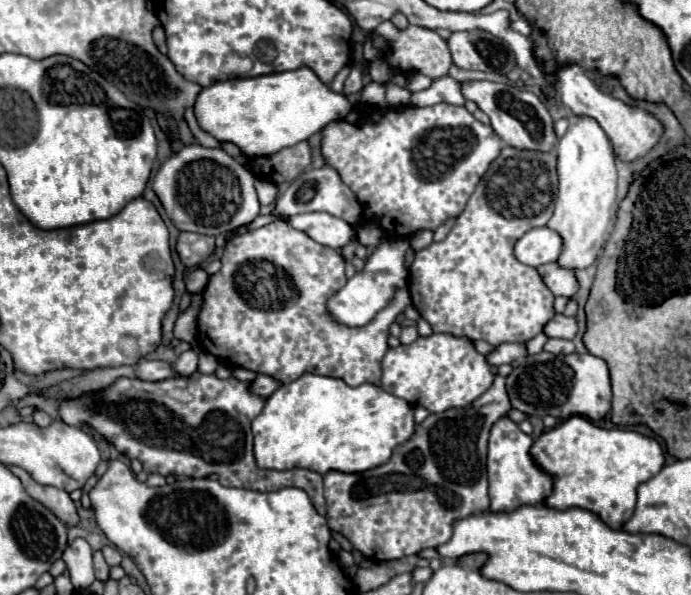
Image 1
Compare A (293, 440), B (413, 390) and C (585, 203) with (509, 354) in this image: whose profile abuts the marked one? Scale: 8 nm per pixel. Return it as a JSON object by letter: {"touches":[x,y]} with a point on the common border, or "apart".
{"A":"apart","B":{"touches":[489,362]},"C":"apart"}

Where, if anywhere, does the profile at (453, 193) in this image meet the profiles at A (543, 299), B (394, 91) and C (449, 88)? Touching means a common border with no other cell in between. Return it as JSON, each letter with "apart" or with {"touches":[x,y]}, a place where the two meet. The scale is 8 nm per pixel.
{"A":{"touches":[479,181]},"B":{"touches":[397,107]},"C":{"touches":[436,103]}}

